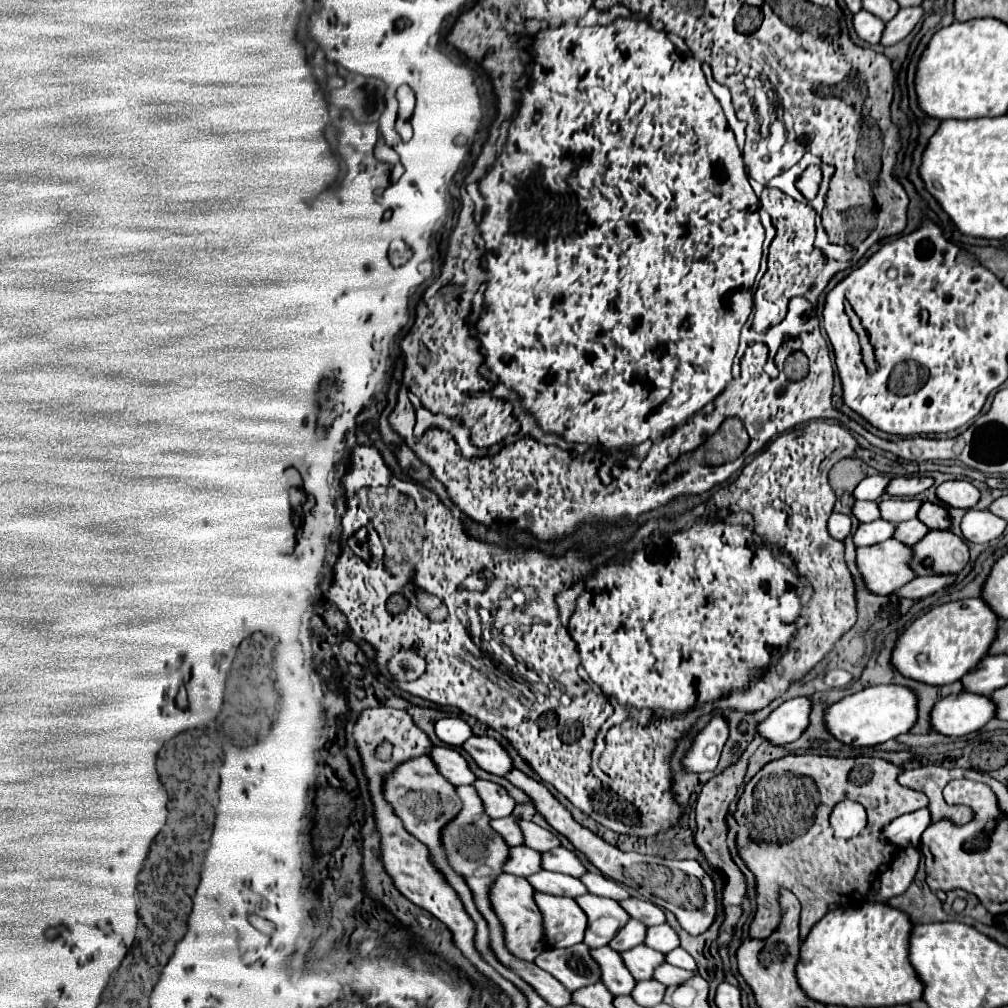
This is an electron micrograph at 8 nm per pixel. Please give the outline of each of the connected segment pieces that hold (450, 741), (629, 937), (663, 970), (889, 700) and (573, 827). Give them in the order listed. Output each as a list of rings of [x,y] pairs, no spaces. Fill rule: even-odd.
[[[447,717],[447,719],[439,719],[435,723],[435,735],[447,743],[449,747],[459,747],[463,745],[473,733],[471,733],[471,727],[463,721],[463,719],[453,719],[453,717]]]
[[[629,919],[627,925],[623,925],[623,929],[619,929],[619,935],[615,935],[613,941],[609,941],[609,945],[613,945],[611,949],[615,951],[627,951],[635,945],[641,945],[645,939],[645,925],[637,919]]]
[[[663,963],[663,965],[659,965],[659,969],[655,969],[655,981],[659,981],[659,983],[663,983],[663,985],[677,985],[677,983],[683,983],[685,979],[689,979],[689,977],[693,977],[695,973],[693,971],[683,971],[683,969],[679,969],[679,967],[673,967],[673,965],[669,965],[669,963]]]
[[[875,685],[843,697],[823,711],[823,725],[843,745],[873,747],[907,733],[917,719],[917,697],[901,685]]]
[[[511,771],[503,775],[511,785],[519,787],[533,803],[535,811],[543,815],[543,819],[563,837],[569,839],[569,843],[593,865],[597,867],[605,877],[627,885],[635,889],[643,899],[659,905],[661,909],[671,911],[679,925],[689,933],[689,935],[699,935],[709,929],[709,925],[715,919],[717,903],[715,903],[715,891],[713,891],[713,881],[711,877],[703,871],[703,867],[697,861],[671,861],[663,857],[651,857],[651,855],[641,855],[641,853],[623,853],[617,847],[605,843],[601,837],[591,833],[589,829],[581,827],[579,823],[573,821],[571,813],[549,793],[541,781],[533,777],[525,777],[521,771]]]

